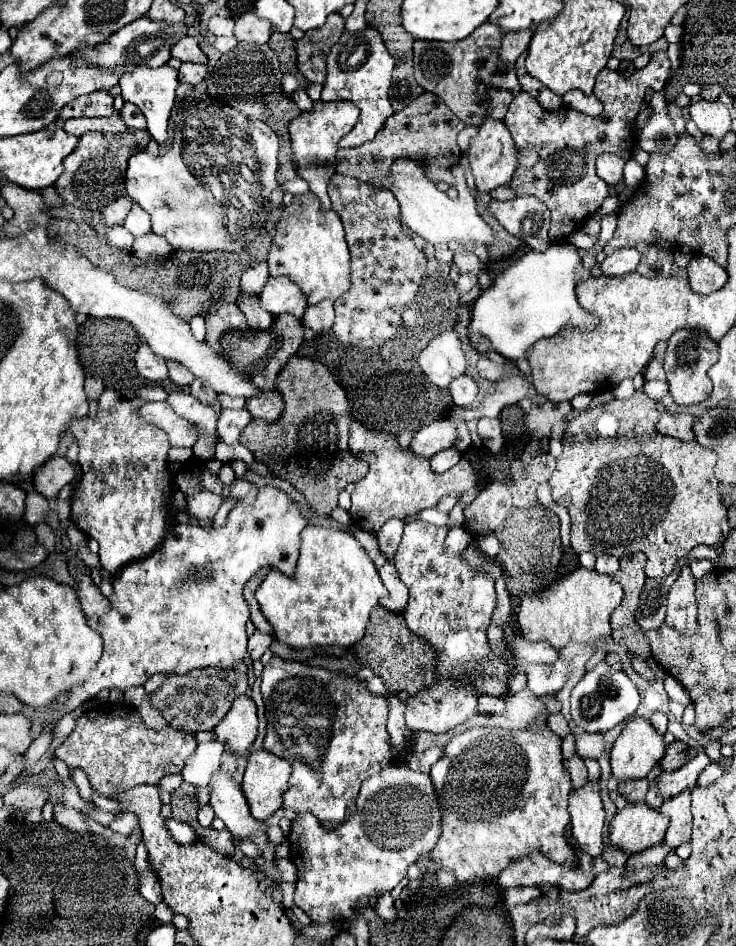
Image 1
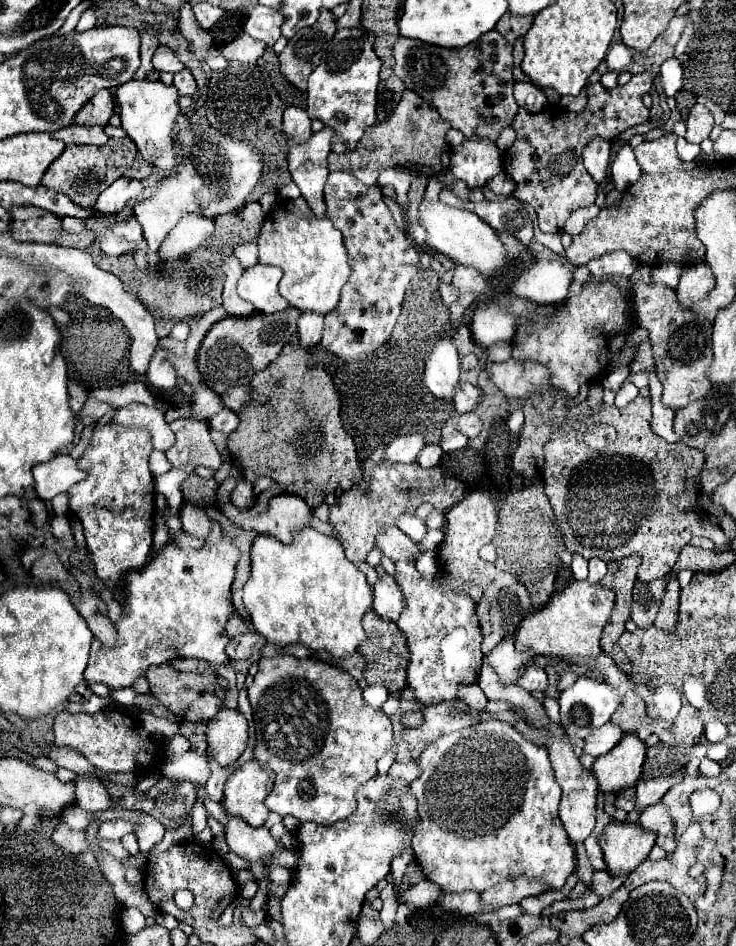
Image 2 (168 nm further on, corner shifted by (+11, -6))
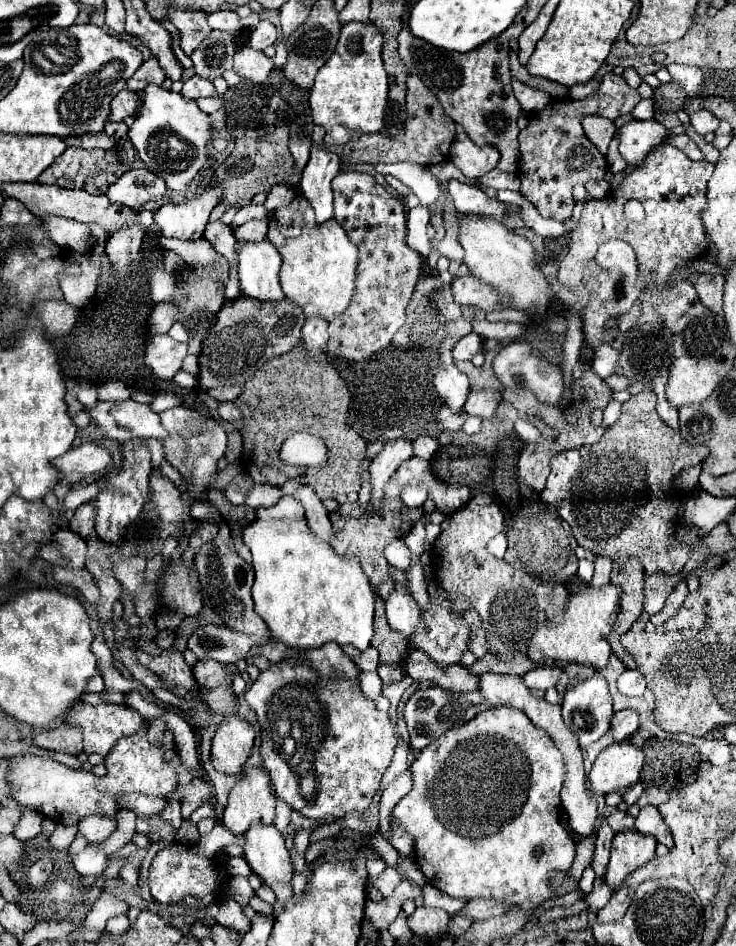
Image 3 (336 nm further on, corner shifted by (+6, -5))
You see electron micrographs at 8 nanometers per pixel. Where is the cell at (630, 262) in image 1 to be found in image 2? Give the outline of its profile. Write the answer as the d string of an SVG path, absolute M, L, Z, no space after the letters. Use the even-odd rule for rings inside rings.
M615 250L601 258L589 260L587 268L591 270L595 278L603 278L603 276L625 276L627 278L635 272L637 260L631 258L625 250Z

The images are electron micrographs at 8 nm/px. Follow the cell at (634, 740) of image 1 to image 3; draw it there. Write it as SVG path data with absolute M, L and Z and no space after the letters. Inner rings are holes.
M630 741L612 743L594 761L588 775L590 789L598 795L622 793L638 783L644 753Z

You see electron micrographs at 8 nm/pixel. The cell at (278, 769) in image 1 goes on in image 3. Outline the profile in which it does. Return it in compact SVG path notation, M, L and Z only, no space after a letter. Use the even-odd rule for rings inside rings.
M254 767L232 787L222 823L234 833L242 835L252 823L270 825L274 821L276 797L272 793L270 775L264 767Z

